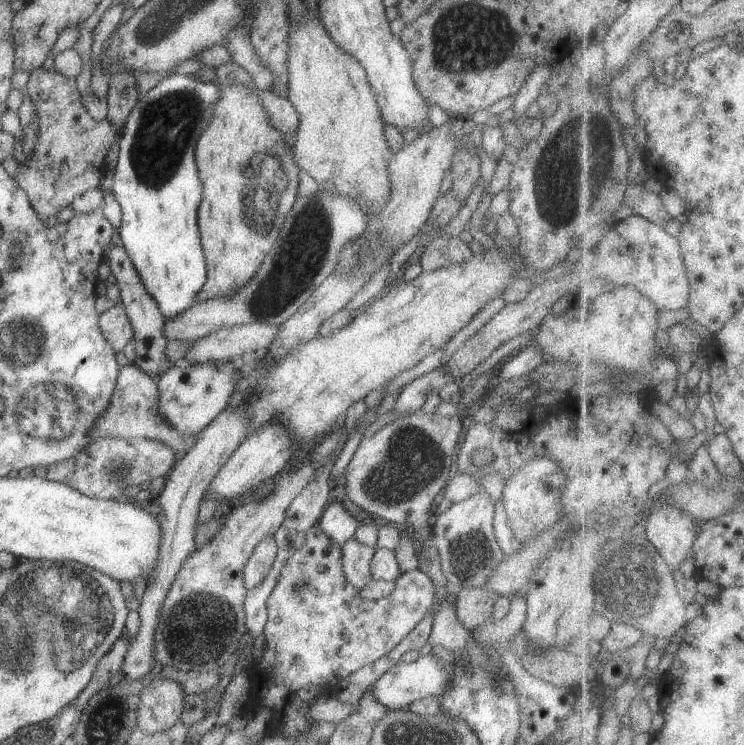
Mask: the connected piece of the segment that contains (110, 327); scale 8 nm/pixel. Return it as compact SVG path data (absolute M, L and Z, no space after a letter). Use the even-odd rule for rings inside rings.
M120 302L100 315L100 330L116 353L124 350L124 346L134 338L130 318Z

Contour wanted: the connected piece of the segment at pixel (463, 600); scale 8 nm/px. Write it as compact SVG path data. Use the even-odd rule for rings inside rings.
M464 587L457 590L456 614L468 631L492 620L492 610L500 594L484 587Z

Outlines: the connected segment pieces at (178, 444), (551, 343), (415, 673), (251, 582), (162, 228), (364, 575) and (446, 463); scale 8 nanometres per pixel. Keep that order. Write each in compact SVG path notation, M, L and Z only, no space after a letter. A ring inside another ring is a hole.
M129 362L120 369L110 404L106 412L90 428L88 438L90 440L104 437L150 438L167 444L174 449L175 453L185 452L186 454L198 440L198 434L192 434L192 436L180 434L178 430L170 428L168 422L158 414L156 404L158 404L157 379L142 372L134 362Z
M631 286L626 288L599 290L596 295L588 296L590 300L586 300L586 296L577 296L568 312L566 312L568 306L563 304L551 314L546 315L534 331L534 338L526 344L526 347L538 348L542 352L543 363L604 364L604 366L610 366L612 370L618 370L620 374L628 374L630 376L628 380L612 384L613 387L620 384L620 391L623 393L642 394L652 391L657 384L676 380L680 376L679 351L673 345L668 346L665 351L658 349L656 334L660 330L659 306L639 292L634 294ZM626 318L630 318L630 330L636 330L636 336L622 332L628 322ZM624 336L634 336L636 340L634 338L628 340Z
M430 653L426 656L419 656L416 661L409 663L398 662L382 674L378 680L374 682L373 691L372 688L370 688L370 690L373 692L374 700L376 700L378 704L382 704L387 710L408 710L410 704L416 702L416 700L428 696L440 696L440 694L444 694L444 692L448 690L448 678L450 678L450 676L452 676L452 666L448 666L444 660L440 660L440 658L436 658L434 654Z
M273 536L264 538L256 546L256 550L252 552L252 556L248 558L248 562L246 562L244 570L242 570L243 583L248 591L252 590L252 588L258 588L264 582L264 578L270 572L272 564L276 562L277 554L278 548Z
M190 74L170 75L136 102L119 137L119 156L110 190L110 197L118 201L122 211L116 241L126 249L142 284L158 304L165 320L176 318L196 303L196 294L206 282L206 259L197 221L203 188L194 148L212 122L212 108L220 98L220 87L214 81L202 82Z
M354 538L342 545L342 572L348 584L360 590L373 578L371 562L376 548L364 546Z
M490 371L486 372L470 381L466 388L459 390L460 400L456 403L458 410L454 412L454 416L423 413L422 410L418 410L383 426L376 434L372 436L367 434L362 438L354 456L344 470L344 486L348 498L360 508L376 516L382 516L388 523L394 523L400 530L409 530L416 545L424 542L424 538L430 536L432 530L432 525L428 524L429 518L432 517L431 513L436 513L436 504L455 471L452 456L456 454L458 444L460 444L462 420L475 409L474 402L485 394L491 376Z

